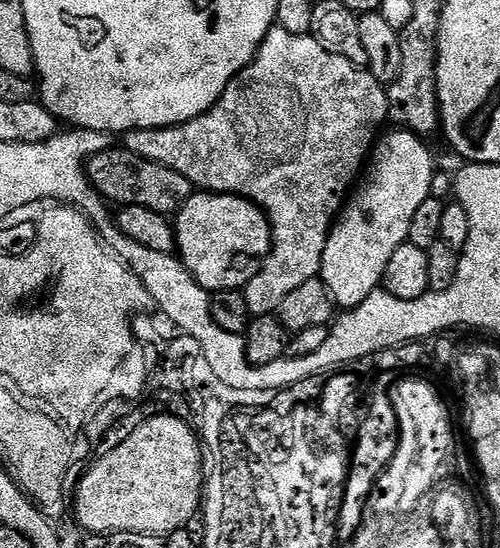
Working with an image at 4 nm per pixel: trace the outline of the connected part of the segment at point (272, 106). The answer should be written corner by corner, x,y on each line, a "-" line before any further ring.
273,27
265,35
261,43
259,52
244,69
225,87
223,94
219,96
219,102
215,104
208,113
202,113
200,117
195,117
191,121
186,121
183,125
171,125
168,129
133,129
126,134
125,147
141,159
149,159
158,165
169,167
185,179
196,190
206,191
208,193
232,193
238,197
244,197
259,206
267,214
267,221
271,225
271,250
263,265
259,268
259,273
253,275
253,279
242,290
243,298
247,300
247,306
252,315
261,313
274,314
279,308
281,299
289,295
289,291
299,287
308,279
319,277
319,268
325,255
325,243
331,234
331,227
335,223
335,218
339,216
369,154
377,140
377,134
380,132
379,124
386,122
387,116
387,94
384,86
376,77
366,68
349,63
349,59
341,59
341,55
333,55
317,43
309,35
293,35
293,31
285,31
278,27

